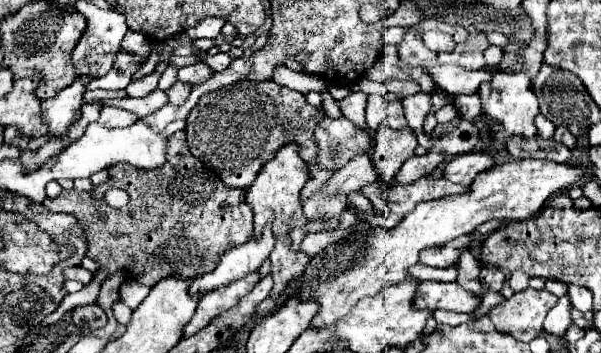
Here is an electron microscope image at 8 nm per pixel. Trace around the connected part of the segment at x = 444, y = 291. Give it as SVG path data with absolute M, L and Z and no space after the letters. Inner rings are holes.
M422 281L414 301L418 309L448 309L456 313L472 313L474 309L478 309L482 299L470 291L464 291L458 283Z

